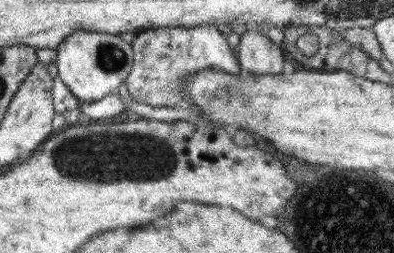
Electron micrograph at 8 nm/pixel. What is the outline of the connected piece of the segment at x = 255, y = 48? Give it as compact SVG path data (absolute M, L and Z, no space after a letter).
M250 26L240 35L236 56L240 68L251 74L282 74L284 72L283 47L274 44Z

